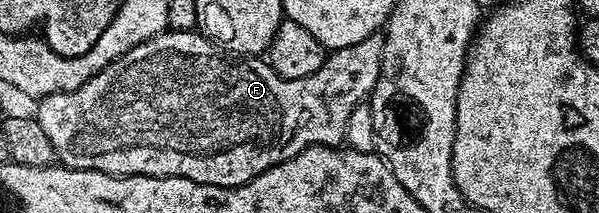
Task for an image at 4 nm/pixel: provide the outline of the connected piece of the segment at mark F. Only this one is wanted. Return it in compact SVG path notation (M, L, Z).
M170 28L162 34L155 35L144 43L137 44L129 52L125 52L117 60L110 62L97 76L90 78L81 88L73 92L61 92L51 94L47 98L38 99L37 117L41 128L45 128L45 136L49 136L49 144L53 144L56 159L62 165L74 170L96 170L106 174L140 174L141 176L153 176L154 178L188 178L201 184L210 186L243 186L249 180L261 176L269 168L281 164L290 158L298 158L301 151L311 146L338 147L348 137L347 121L355 114L359 101L366 99L377 84L377 76L381 72L381 60L383 59L382 33L370 34L361 44L349 44L349 48L332 50L326 60L313 72L313 76L305 76L301 80L285 80L273 72L270 62L259 56L239 56L232 60L217 52L217 47L210 38L195 30L179 31Z

